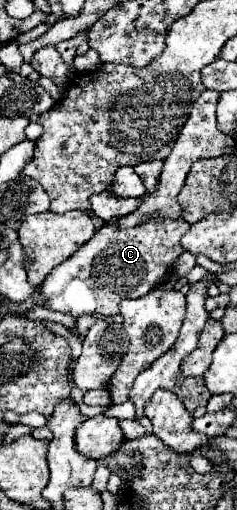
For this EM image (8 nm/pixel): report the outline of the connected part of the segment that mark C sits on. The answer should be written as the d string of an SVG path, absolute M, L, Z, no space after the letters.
M166 217L148 219L146 223L140 223L138 227L130 227L130 229L122 229L116 219L106 221L96 231L94 239L90 239L90 243L86 243L86 247L82 247L82 251L76 251L70 259L66 259L62 265L58 265L46 277L46 281L40 287L40 293L48 297L46 307L52 311L68 313L72 317L80 317L80 315L112 317L112 315L118 315L118 303L122 299L138 299L138 297L146 295L148 291L152 291L152 287L156 287L160 283L162 277L166 277L172 271L172 265L184 253L180 239L182 239L182 235L186 235L188 229L190 229L190 225L184 219L166 219Z

